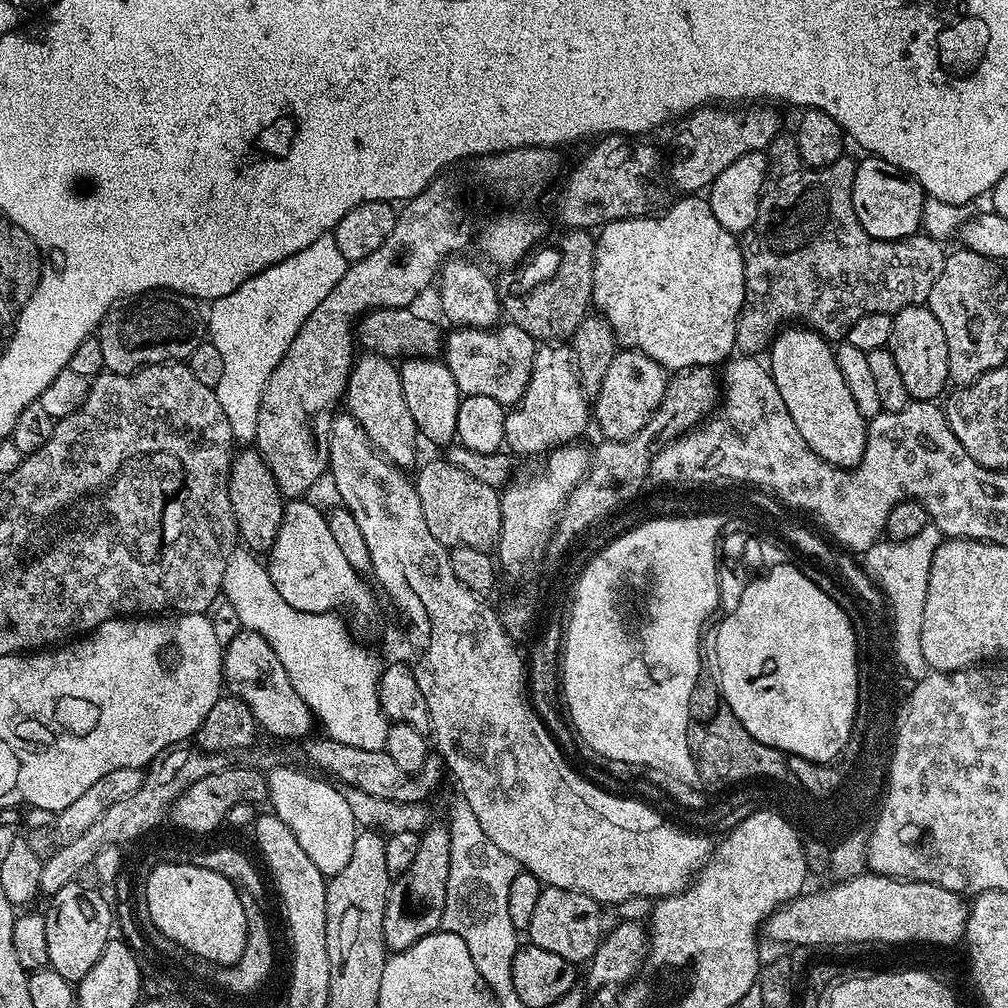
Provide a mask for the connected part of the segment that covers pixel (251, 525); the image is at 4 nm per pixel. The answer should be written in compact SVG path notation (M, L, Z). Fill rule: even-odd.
M255 450L237 451L232 458L232 469L228 475L230 490L230 510L234 510L234 522L243 547L256 554L267 554L282 522L282 514L286 503L280 492L278 482L274 482L274 474L266 466L266 462Z

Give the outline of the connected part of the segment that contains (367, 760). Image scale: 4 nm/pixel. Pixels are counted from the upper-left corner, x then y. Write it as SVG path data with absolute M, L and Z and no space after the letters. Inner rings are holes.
M327 738L311 740L307 741L309 744L304 748L309 762L313 764L311 767L317 773L339 782L344 788L357 788L359 792L374 794L378 798L393 800L399 804L419 804L427 801L427 796L440 784L442 761L439 755L429 755L428 761L417 772L409 774L394 763L394 758L390 758L388 752L358 750L358 746L346 746L342 742Z

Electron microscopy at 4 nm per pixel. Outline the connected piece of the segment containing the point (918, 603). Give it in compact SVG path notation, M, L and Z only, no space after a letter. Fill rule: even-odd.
M929 522L926 530L914 534L914 538L877 542L862 553L862 567L875 584L888 588L891 605L896 610L896 625L900 628L900 660L908 664L907 671L918 672L919 667L928 668L926 658L922 658L922 614L926 610L926 586L930 582L930 566L942 533L935 524Z

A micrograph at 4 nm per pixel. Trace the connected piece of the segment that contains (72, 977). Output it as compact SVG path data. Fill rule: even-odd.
M75 882L62 886L47 901L48 912L44 916L46 922L46 950L52 971L62 974L70 982L78 982L86 978L90 966L98 962L102 950L107 946L114 928L114 908L98 890L99 887L78 885Z

